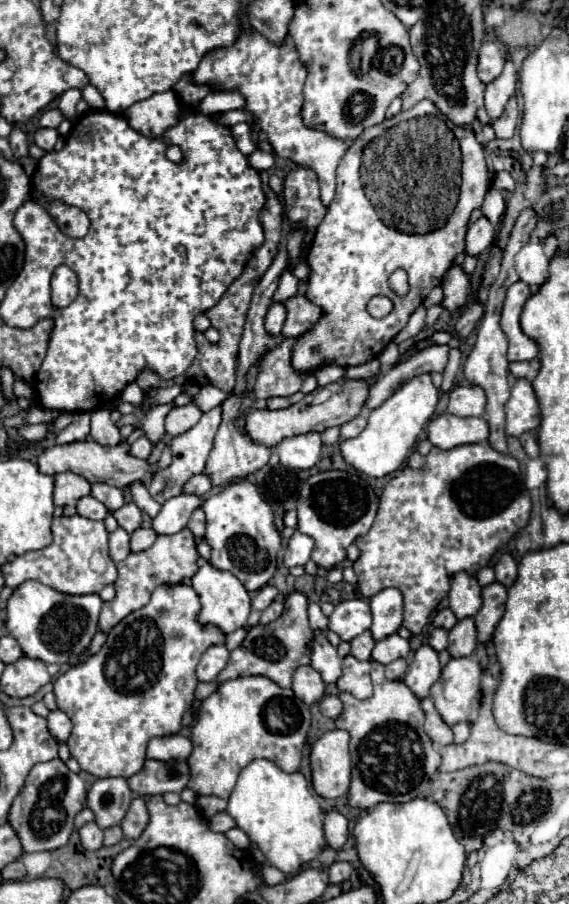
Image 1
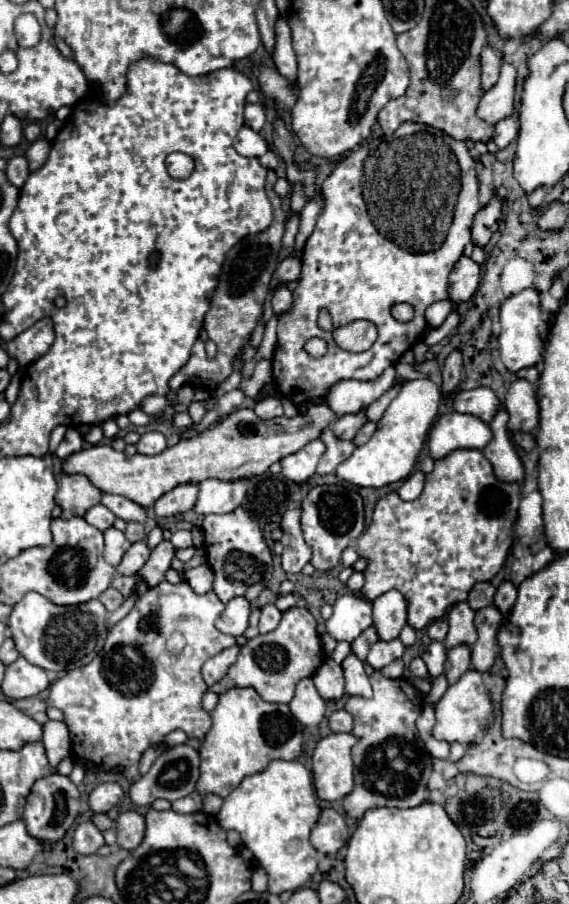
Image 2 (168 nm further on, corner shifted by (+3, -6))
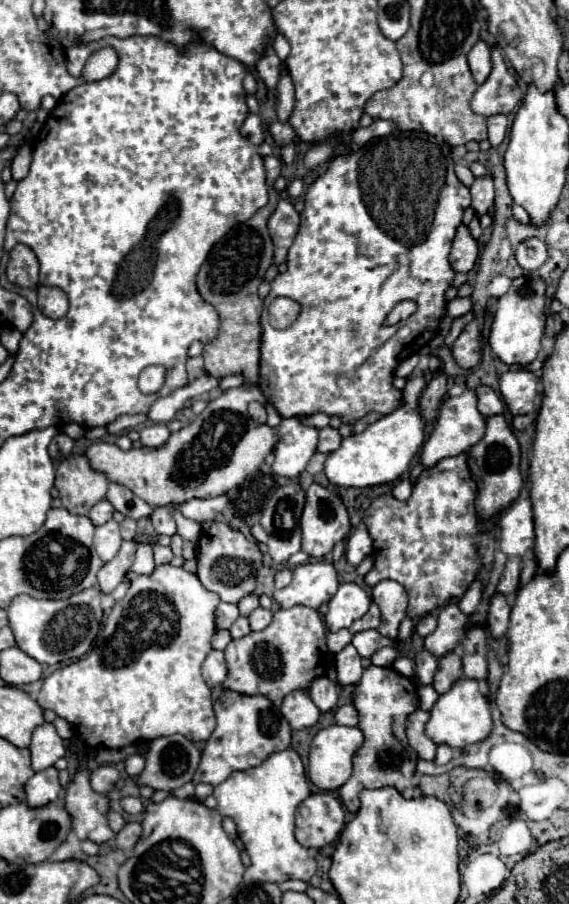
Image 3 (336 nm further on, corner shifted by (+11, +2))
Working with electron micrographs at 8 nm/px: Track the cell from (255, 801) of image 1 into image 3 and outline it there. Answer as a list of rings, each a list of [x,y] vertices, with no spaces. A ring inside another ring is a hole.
[[[286,748],[274,752],[256,768],[232,772],[214,788],[218,812],[230,816],[238,826],[238,836],[250,856],[250,866],[244,872],[244,882],[308,882],[316,872],[316,860],[294,838],[294,814],[298,804],[310,796],[304,764],[296,750]]]

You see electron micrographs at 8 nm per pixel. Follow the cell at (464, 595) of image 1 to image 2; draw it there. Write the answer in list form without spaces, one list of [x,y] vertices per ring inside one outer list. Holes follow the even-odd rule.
[[[458,602],[456,606],[450,608],[448,612],[448,636],[444,640],[446,648],[458,646],[458,644],[468,644],[472,646],[476,642],[476,626],[474,626],[474,610],[468,606],[468,602]]]

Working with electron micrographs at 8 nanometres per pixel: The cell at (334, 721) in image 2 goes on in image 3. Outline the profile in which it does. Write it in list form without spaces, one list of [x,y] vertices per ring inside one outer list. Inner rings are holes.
[[[346,704],[346,706],[340,706],[336,712],[336,722],[338,724],[344,724],[344,726],[358,726],[358,710],[352,706],[352,704]]]

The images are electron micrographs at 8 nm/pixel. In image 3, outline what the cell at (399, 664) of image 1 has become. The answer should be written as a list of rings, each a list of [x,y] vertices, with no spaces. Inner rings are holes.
[[[392,646],[380,648],[380,650],[372,656],[372,664],[374,664],[374,666],[386,666],[386,668],[390,668],[394,660],[396,660],[396,650],[394,650]]]

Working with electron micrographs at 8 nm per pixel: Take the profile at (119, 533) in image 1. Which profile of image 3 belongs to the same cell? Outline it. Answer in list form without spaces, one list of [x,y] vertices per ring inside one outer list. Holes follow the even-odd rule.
[[[108,520],[106,524],[102,526],[96,526],[96,532],[94,532],[94,546],[96,546],[96,552],[100,554],[100,558],[104,562],[112,560],[118,552],[122,544],[122,538],[120,538],[120,526],[114,522],[114,520]]]

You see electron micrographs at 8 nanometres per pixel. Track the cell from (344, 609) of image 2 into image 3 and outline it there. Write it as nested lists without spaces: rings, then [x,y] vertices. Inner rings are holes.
[[[354,582],[342,584],[336,592],[336,596],[330,600],[330,610],[326,614],[326,628],[330,632],[350,628],[350,624],[358,618],[362,618],[368,612],[370,596],[366,590]]]

